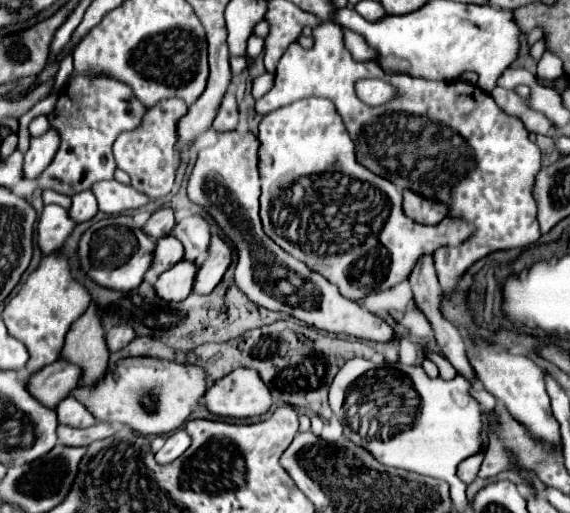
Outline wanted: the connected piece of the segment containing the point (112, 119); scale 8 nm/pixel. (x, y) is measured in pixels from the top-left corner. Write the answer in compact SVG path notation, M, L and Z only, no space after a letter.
M109 77L73 79L73 83L61 89L57 109L49 113L51 127L61 133L61 147L51 165L37 177L37 185L73 197L91 189L95 181L113 179L115 159L111 145L121 131L135 129L141 123L145 109L121 81L109 81Z

